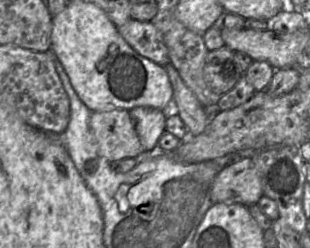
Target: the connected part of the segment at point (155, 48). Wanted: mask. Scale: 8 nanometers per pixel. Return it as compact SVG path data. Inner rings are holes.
M131 18L117 29L124 40L140 55L162 66L169 63L167 46L160 31L151 21Z

